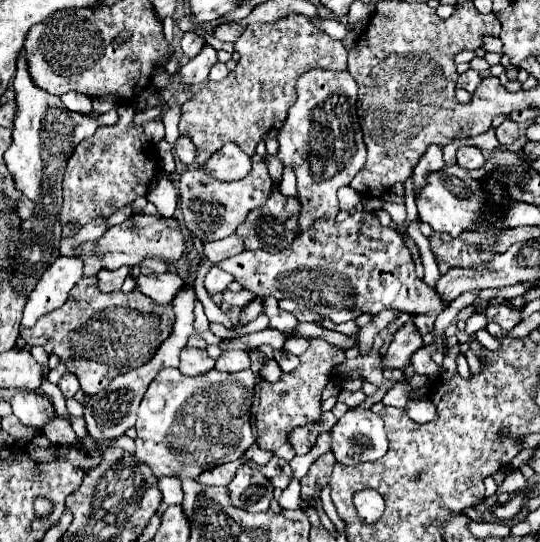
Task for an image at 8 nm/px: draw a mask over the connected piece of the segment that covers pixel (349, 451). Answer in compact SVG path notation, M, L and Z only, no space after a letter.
M353 408L331 428L331 452L341 464L375 462L387 452L387 436L381 416L365 408Z

